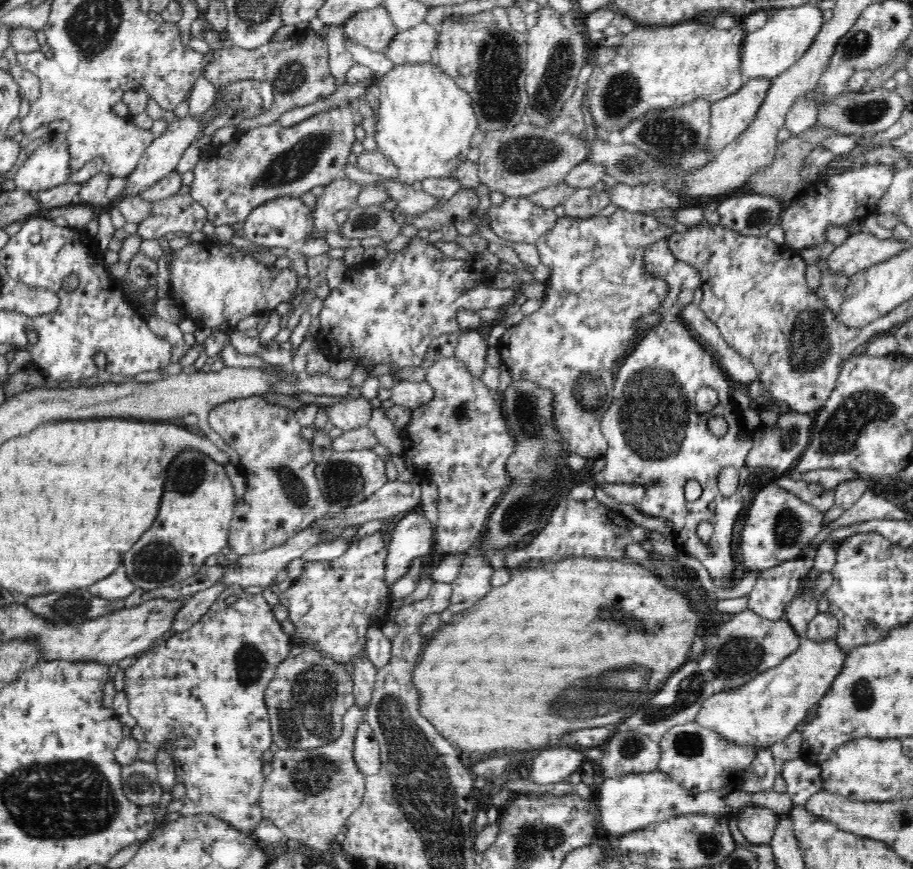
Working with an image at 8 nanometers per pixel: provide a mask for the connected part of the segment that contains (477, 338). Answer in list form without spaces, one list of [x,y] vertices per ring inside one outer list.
[[[465,329],[458,335],[455,346],[455,357],[461,360],[468,371],[476,377],[481,377],[486,367],[486,352],[488,352],[487,337],[474,329]]]

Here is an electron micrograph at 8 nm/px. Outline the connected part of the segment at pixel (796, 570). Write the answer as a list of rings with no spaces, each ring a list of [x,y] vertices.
[[[808,556],[766,570],[746,596],[747,609],[764,619],[782,619],[787,604],[796,596],[798,583],[804,580],[812,568],[813,559]]]

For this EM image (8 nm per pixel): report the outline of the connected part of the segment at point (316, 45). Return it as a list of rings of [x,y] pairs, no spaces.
[[[298,34],[281,42],[268,42],[254,50],[225,46],[214,51],[212,60],[203,68],[204,78],[215,87],[248,79],[269,83],[274,92],[270,111],[251,118],[248,122],[242,120],[238,129],[244,132],[249,127],[268,126],[278,121],[282,114],[293,109],[316,105],[320,99],[336,92],[338,86],[328,66],[329,54],[326,43],[326,38]]]

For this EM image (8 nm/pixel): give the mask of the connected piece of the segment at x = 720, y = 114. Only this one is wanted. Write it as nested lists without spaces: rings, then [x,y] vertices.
[[[750,78],[750,80],[745,80],[744,86],[736,93],[712,103],[710,108],[710,113],[712,113],[710,117],[711,129],[707,138],[706,152],[711,150],[715,154],[727,144],[734,142],[748,128],[748,125],[756,118],[760,106],[764,103],[771,82],[772,80],[767,78]]]

